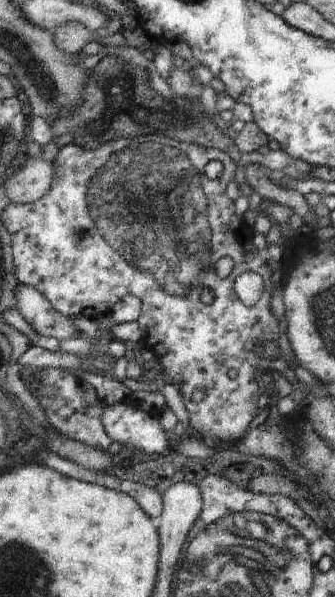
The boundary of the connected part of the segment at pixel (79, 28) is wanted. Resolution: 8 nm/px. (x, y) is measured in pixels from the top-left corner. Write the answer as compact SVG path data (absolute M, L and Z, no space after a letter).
M81 23L59 25L59 27L51 29L49 33L53 33L53 39L55 39L57 49L61 49L65 55L79 55L81 49L83 49L87 43L91 43L91 41L99 41L99 43L105 45L105 47L113 47L113 45L123 45L123 47L127 47L127 45L123 43L123 39L121 39L119 33L109 35L109 37L103 37L103 39L99 39L99 37L93 39L93 33L91 33L87 27L83 27Z

